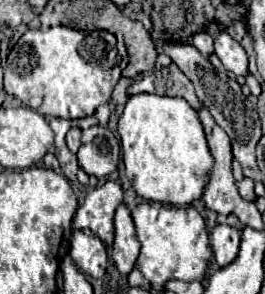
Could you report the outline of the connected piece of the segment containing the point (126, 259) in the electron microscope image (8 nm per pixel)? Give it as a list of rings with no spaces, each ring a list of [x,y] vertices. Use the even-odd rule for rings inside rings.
[[[126,204],[118,206],[114,226],[116,226],[116,232],[114,232],[114,244],[112,244],[112,258],[118,272],[128,274],[134,268],[134,262],[138,258],[140,244],[138,244],[134,222]]]

